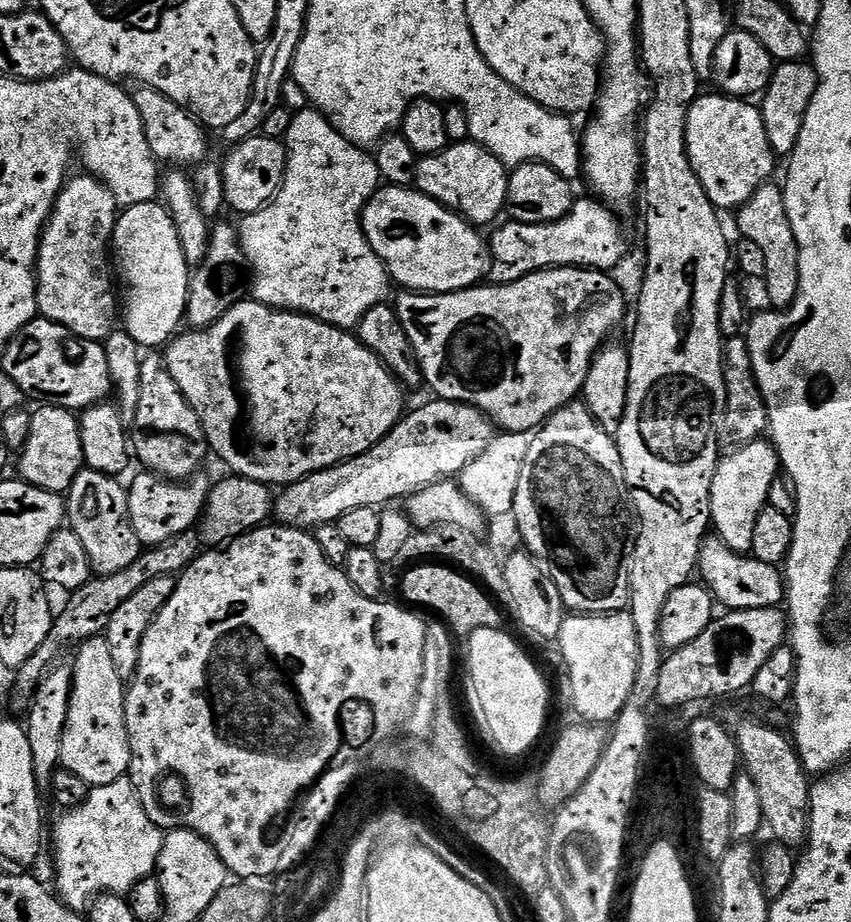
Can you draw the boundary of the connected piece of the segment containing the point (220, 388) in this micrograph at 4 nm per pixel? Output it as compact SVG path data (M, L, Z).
M254 298L241 300L218 322L214 322L208 328L181 331L167 345L163 358L170 370L170 378L174 378L174 382L178 382L178 390L182 390L186 402L190 402L190 406L198 414L211 451L215 455L217 452L232 467L229 469L235 475L245 476L269 486L277 486L276 484L287 486L296 480L301 480L303 476L333 468L336 464L341 464L343 460L360 456L376 445L379 440L386 438L386 434L390 434L392 427L400 421L406 412L406 407L404 408L406 392L400 381L351 331L335 328L333 324L316 320L313 316L306 316L302 312L285 312L265 304L259 304Z

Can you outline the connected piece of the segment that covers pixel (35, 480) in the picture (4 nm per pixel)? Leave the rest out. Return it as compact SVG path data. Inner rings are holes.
M40 406L32 412L30 422L30 438L26 438L26 446L19 453L20 480L32 484L47 492L67 493L74 478L85 467L82 454L82 434L77 413L66 408Z

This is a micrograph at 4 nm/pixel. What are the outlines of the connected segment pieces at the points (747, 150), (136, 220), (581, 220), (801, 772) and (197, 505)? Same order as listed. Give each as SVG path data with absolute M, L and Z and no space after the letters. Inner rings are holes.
M697 95L688 107L686 118L686 150L694 174L702 182L710 202L718 210L739 209L763 184L773 179L778 157L772 151L766 126L755 103L744 98Z
M160 202L135 204L123 209L116 218L110 256L114 261L115 275L122 285L123 331L128 332L130 338L134 338L134 342L138 342L144 350L159 349L156 348L159 344L167 345L185 323L190 283L190 265L186 254L182 254L182 242L178 242L178 230L174 226L172 213Z
M590 197L582 200L577 199L572 205L572 209L568 211L568 215L563 216L560 220L555 220L549 224L518 224L515 222L507 222L496 233L493 234L492 240L490 236L490 280L492 284L509 284L510 282L518 282L522 278L526 278L535 272L542 272L546 268L595 268L596 271L613 271L624 258L626 254L626 242L620 230L619 224L616 222L613 215L615 213L599 199Z
M740 720L734 727L736 745L740 751L743 771L758 786L762 797L762 814L764 823L777 841L793 850L805 847L808 839L808 817L810 815L810 798L812 784L810 774L804 769L796 745L787 735L776 728L767 728L756 720Z
M140 470L132 484L127 485L127 490L134 534L141 546L151 546L172 540L183 532L191 532L199 525L208 504L210 480L204 474L197 474L183 482L173 482L154 472Z

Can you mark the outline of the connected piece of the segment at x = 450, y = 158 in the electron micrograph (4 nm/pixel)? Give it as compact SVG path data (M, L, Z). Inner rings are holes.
M467 142L468 144L449 143L447 148L432 155L425 155L416 165L415 187L423 196L429 196L443 204L445 208L452 209L458 215L464 217L469 224L481 226L488 224L499 212L505 211L508 203L508 177L509 169L494 154L487 152L481 144Z

